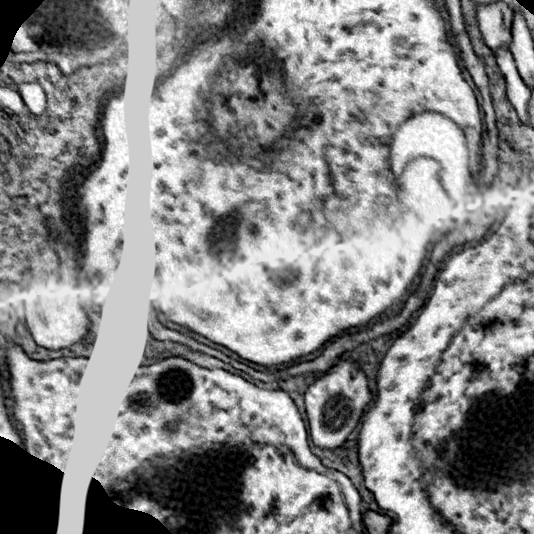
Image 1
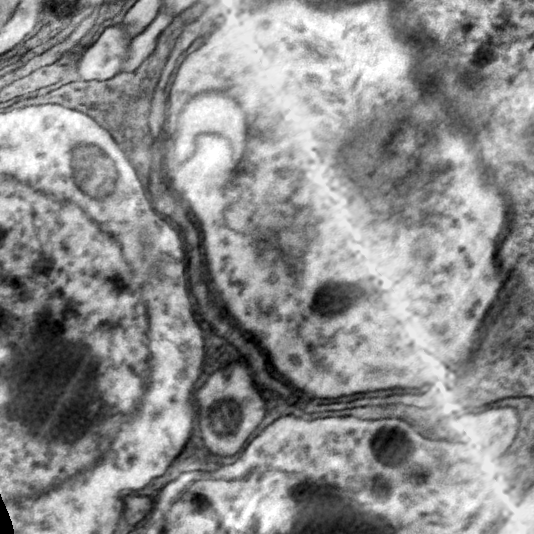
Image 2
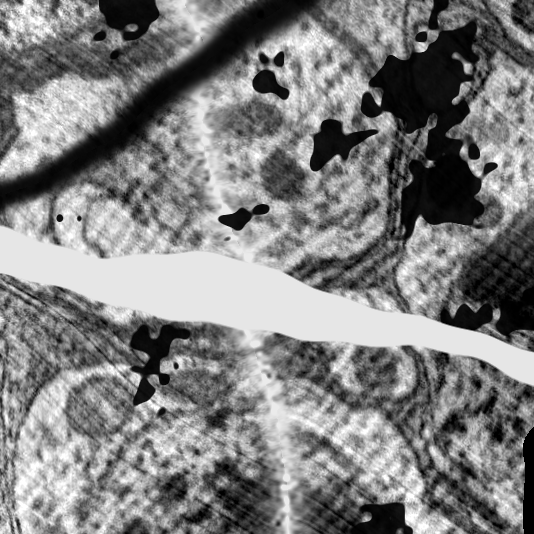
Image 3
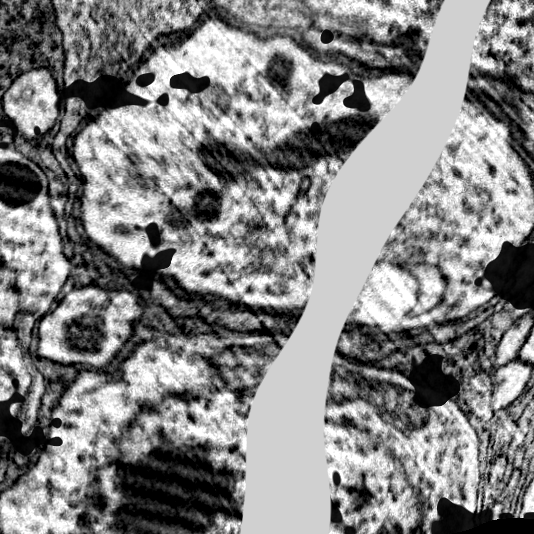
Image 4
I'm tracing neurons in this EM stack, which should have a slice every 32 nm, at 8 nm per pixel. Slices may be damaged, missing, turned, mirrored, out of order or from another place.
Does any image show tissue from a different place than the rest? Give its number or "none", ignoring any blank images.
none

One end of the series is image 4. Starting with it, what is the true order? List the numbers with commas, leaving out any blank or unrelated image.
4, 3, 2, 1

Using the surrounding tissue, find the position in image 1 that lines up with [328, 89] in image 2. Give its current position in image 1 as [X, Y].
[330, 58]

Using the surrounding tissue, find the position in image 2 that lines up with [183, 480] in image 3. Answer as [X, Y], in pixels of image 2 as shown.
[51, 267]

